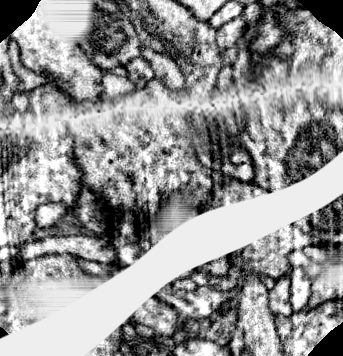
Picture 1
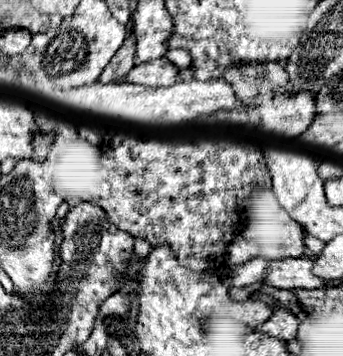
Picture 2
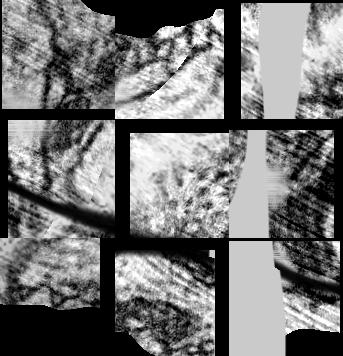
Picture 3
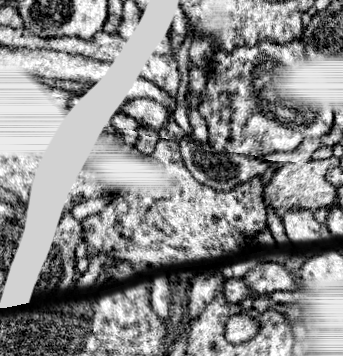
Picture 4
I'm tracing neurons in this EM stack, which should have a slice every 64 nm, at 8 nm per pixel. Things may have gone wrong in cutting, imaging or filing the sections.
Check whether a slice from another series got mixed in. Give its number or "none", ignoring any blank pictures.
none

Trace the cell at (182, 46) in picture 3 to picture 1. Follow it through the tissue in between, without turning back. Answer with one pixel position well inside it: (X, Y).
(278, 296)

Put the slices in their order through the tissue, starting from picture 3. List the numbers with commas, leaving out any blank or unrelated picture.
3, 2, 4, 1

